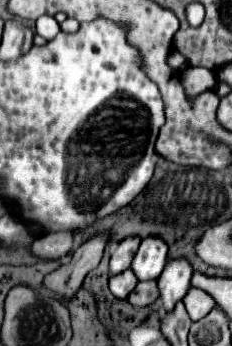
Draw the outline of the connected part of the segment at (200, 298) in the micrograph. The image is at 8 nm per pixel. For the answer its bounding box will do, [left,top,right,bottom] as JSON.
[183,287,215,321]

